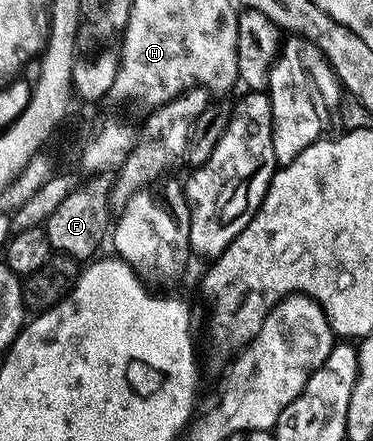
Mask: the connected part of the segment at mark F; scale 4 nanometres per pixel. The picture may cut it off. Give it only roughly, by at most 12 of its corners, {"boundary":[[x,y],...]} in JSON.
{"boundary":[[112,176],[72,186],[45,222],[52,252],[87,261],[108,238]]}

